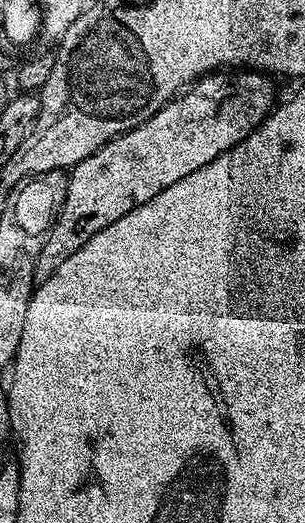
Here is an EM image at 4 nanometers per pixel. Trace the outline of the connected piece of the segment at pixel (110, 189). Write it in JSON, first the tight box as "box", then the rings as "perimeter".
{"box":[33,71,275,282],"perimeter":[[[214,71],[206,73],[205,76],[198,77],[176,99],[168,101],[163,108],[152,113],[142,125],[126,133],[120,133],[118,137],[111,139],[103,147],[99,147],[99,151],[87,155],[87,159],[83,159],[78,165],[74,165],[72,169],[68,170],[69,182],[67,183],[67,193],[61,204],[61,210],[57,212],[57,218],[53,220],[53,226],[49,228],[49,234],[45,236],[43,247],[35,259],[35,267],[33,268],[34,282],[46,281],[57,270],[59,263],[63,263],[63,259],[75,255],[75,251],[79,251],[79,247],[83,247],[83,243],[87,243],[87,239],[91,239],[91,235],[103,231],[103,227],[111,227],[111,223],[115,223],[115,219],[123,219],[123,215],[127,215],[135,207],[155,199],[155,195],[159,195],[159,191],[171,187],[171,183],[179,183],[179,179],[183,179],[183,175],[191,175],[191,171],[199,171],[199,167],[207,167],[207,163],[211,163],[211,159],[215,159],[219,154],[225,153],[231,147],[235,147],[248,133],[258,129],[261,122],[269,116],[275,105],[275,100],[273,101],[273,85],[268,80],[272,81],[261,71]]]}

